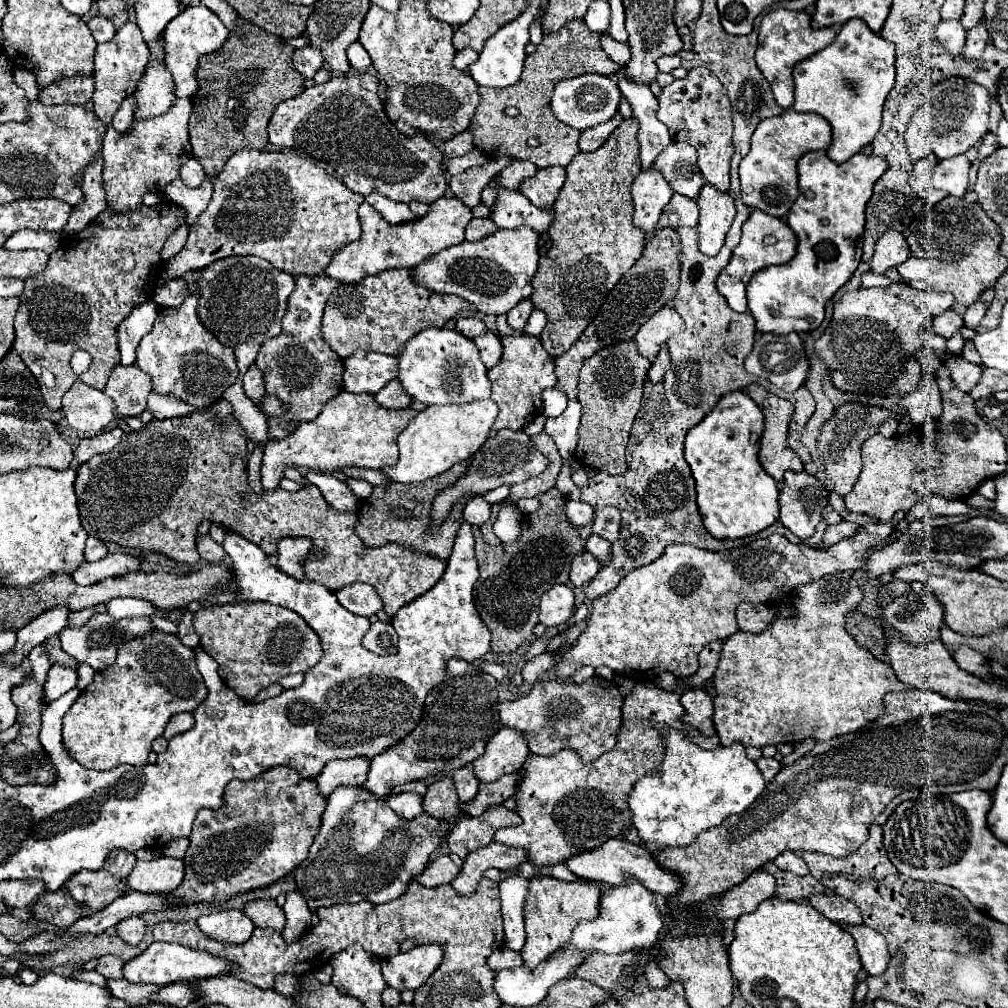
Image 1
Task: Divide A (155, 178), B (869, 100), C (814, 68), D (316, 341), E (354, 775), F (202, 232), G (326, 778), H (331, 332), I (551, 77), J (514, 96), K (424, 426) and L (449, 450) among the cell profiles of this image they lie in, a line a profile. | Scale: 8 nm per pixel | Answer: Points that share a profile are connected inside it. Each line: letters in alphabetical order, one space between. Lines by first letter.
A
B C
D
E G
F
H
I J
K L

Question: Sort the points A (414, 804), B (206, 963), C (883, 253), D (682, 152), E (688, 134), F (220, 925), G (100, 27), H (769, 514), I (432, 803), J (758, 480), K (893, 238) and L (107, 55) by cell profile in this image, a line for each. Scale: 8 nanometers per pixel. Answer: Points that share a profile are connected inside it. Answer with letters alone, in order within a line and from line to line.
A
B
C K
D
E
F
G
H J
I
L

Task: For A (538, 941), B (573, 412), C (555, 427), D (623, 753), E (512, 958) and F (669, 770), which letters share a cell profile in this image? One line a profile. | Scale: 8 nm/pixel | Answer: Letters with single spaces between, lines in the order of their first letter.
A
B C
D
E
F

